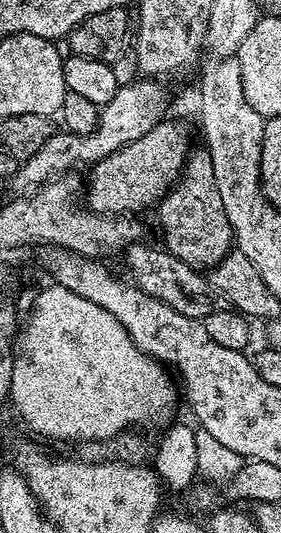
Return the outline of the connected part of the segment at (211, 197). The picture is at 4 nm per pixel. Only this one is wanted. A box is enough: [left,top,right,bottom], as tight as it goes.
[155,148,234,268]

